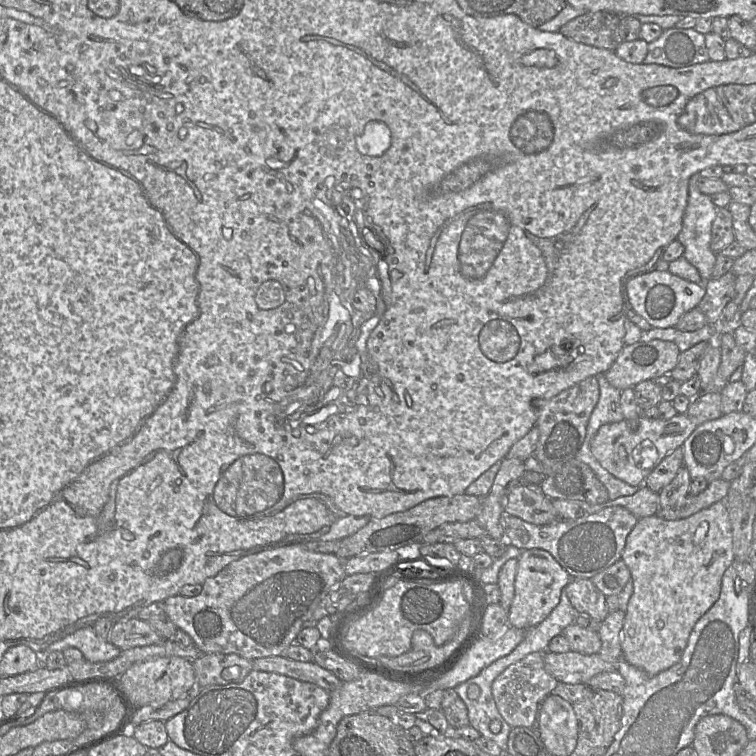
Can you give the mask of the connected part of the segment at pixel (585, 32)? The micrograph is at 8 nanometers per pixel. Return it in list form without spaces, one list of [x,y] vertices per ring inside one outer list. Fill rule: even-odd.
[[[587,12],[566,23],[559,32],[573,41],[615,52],[624,41],[621,18],[609,12]]]

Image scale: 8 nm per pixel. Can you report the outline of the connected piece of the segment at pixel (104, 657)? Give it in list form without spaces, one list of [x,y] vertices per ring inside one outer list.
[[[85,626],[64,639],[54,642],[46,650],[36,653],[38,668],[46,668],[46,659],[51,652],[63,652],[69,647],[79,649],[84,659],[92,663],[113,660],[121,653],[121,650],[111,642],[98,637],[92,626]]]

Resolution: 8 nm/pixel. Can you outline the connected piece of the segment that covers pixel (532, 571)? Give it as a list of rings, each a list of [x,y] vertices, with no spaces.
[[[523,551],[518,558],[515,595],[508,612],[509,625],[526,630],[543,622],[559,604],[561,592],[570,581],[571,576],[548,551]]]

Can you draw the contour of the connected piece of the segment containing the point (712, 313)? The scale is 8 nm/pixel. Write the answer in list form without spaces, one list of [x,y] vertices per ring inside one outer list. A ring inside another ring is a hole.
[[[732,271],[703,282],[705,295],[697,306],[708,324],[716,324],[725,306],[734,298],[736,276]]]

